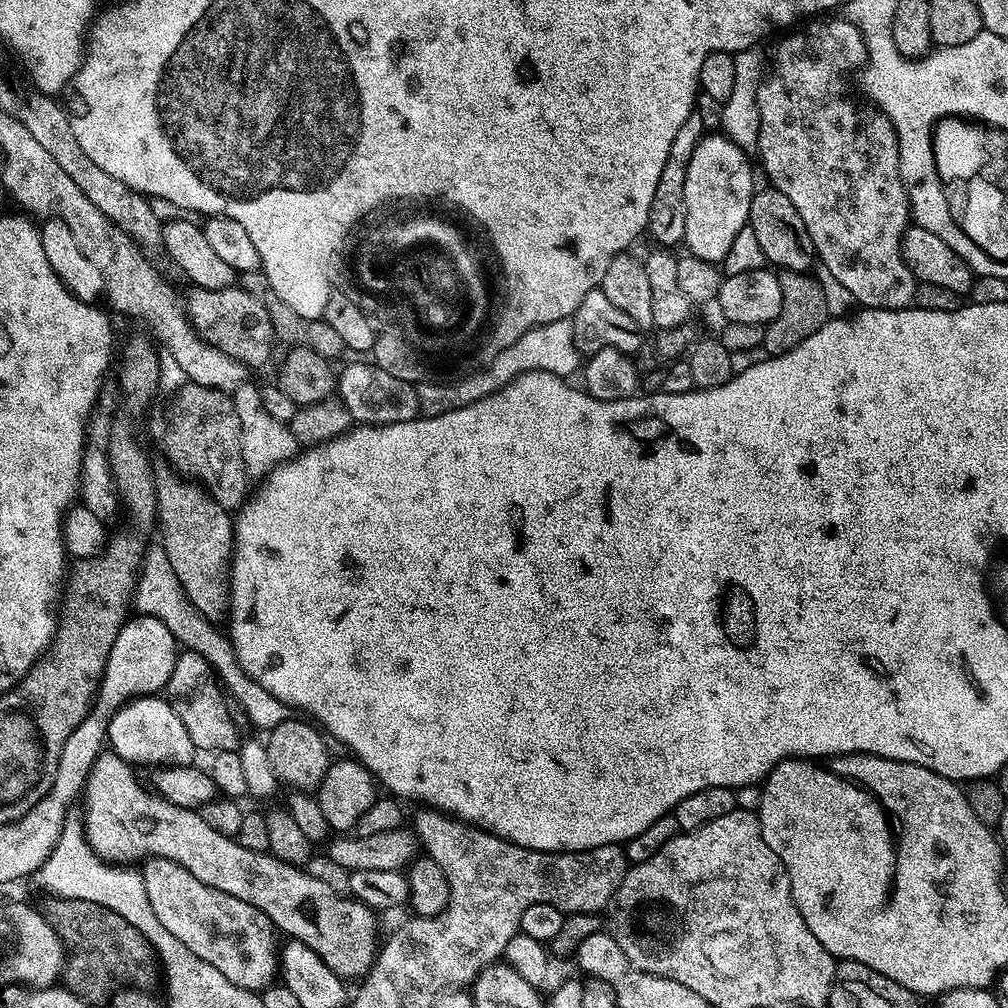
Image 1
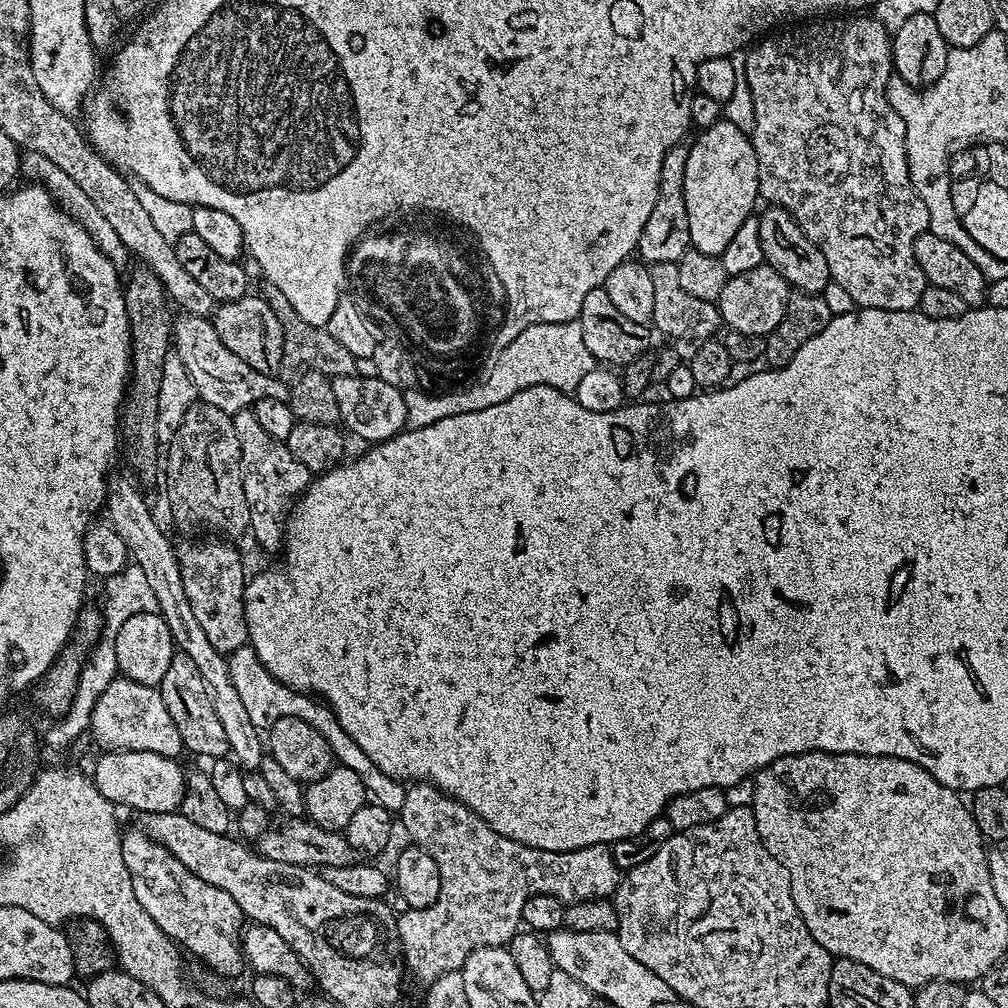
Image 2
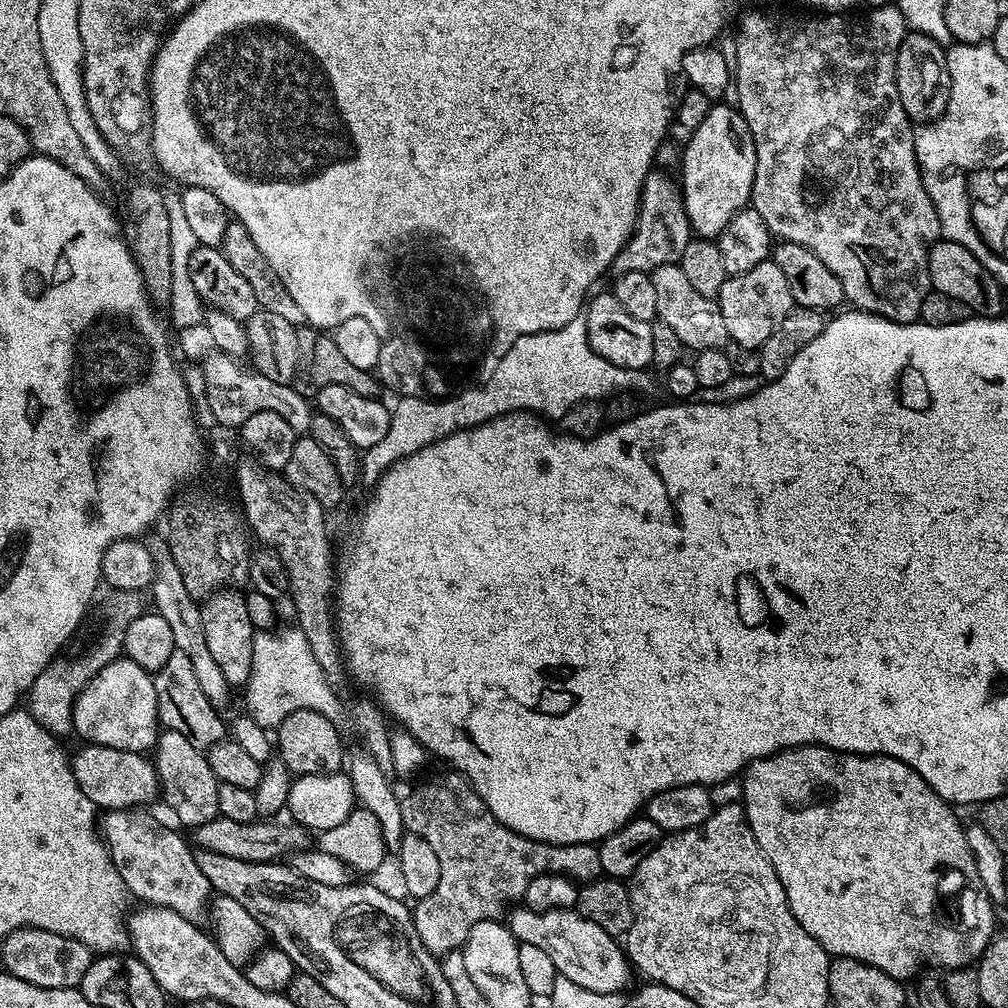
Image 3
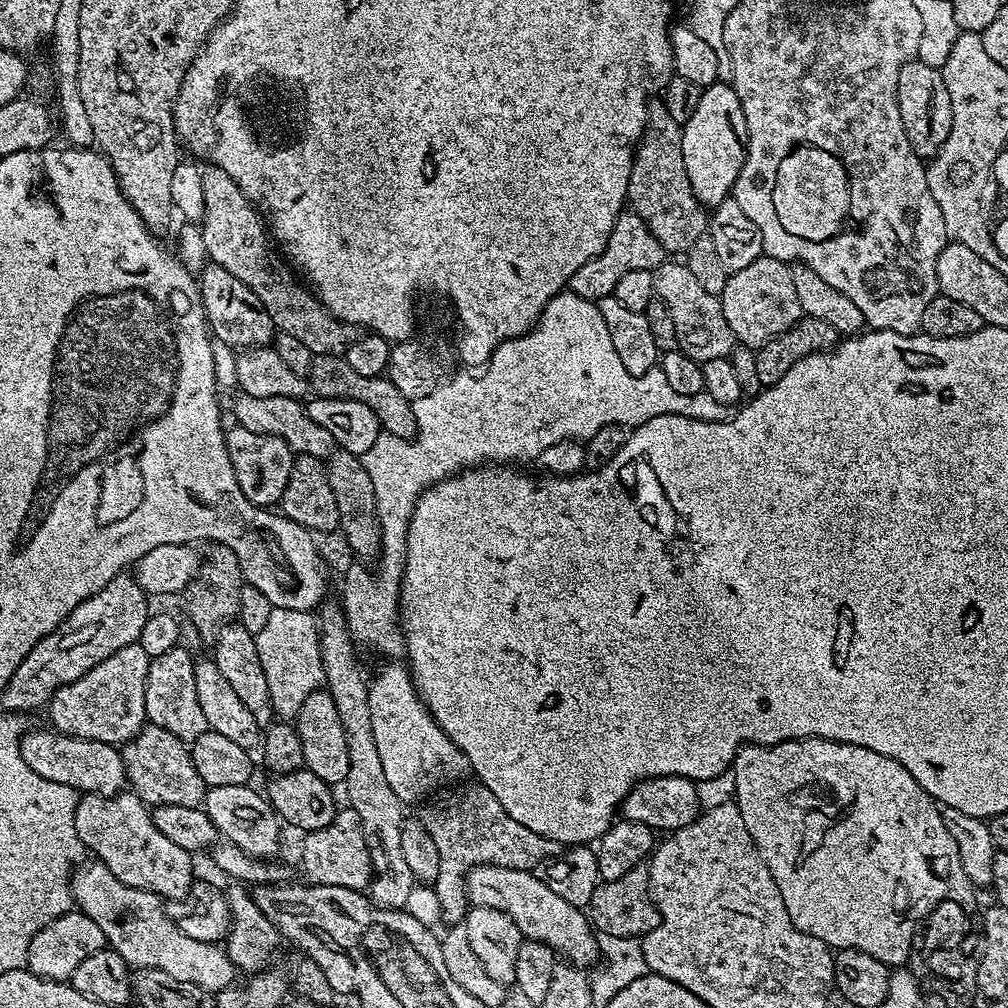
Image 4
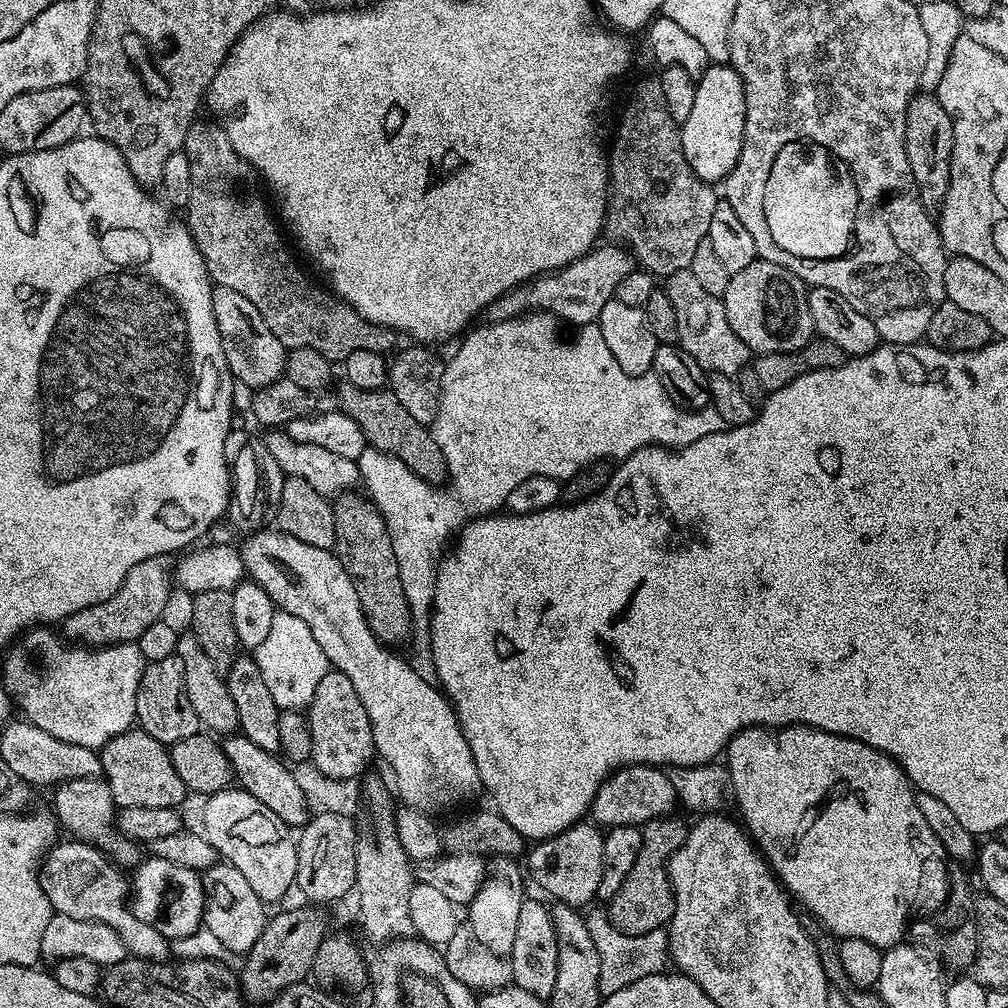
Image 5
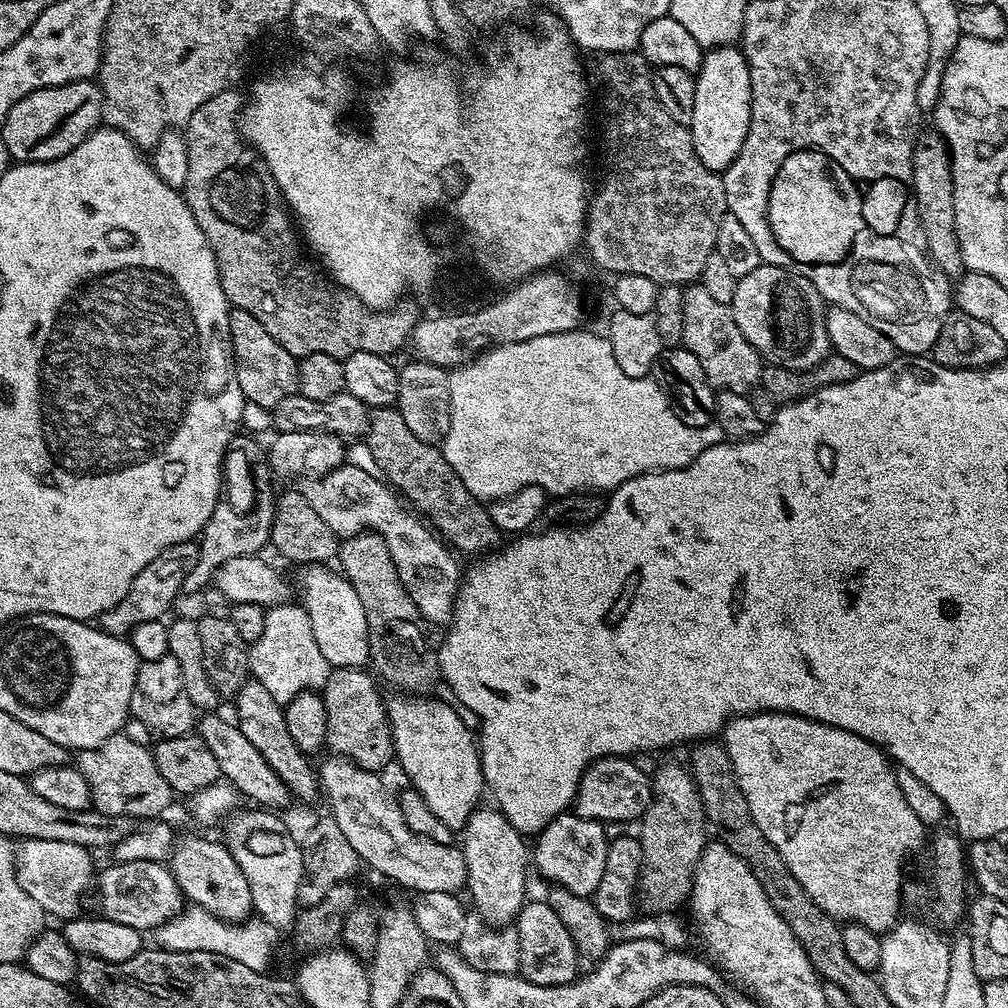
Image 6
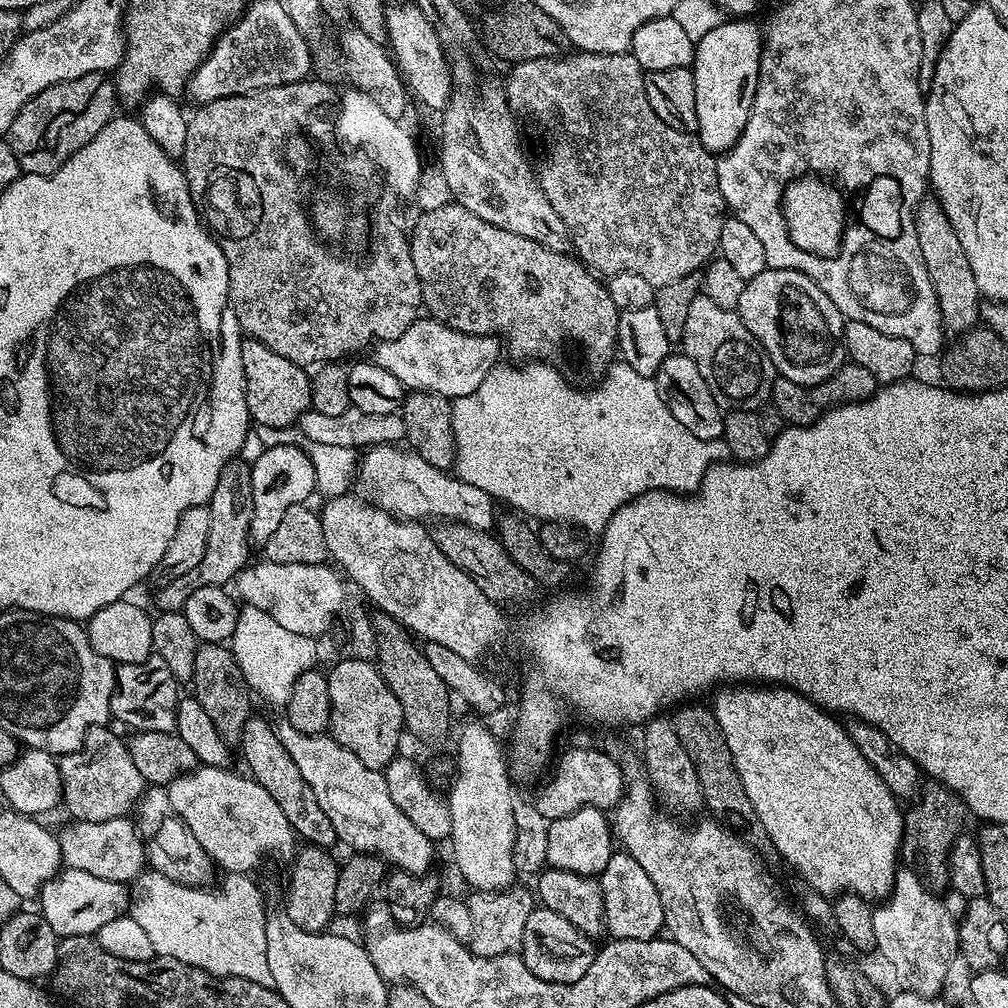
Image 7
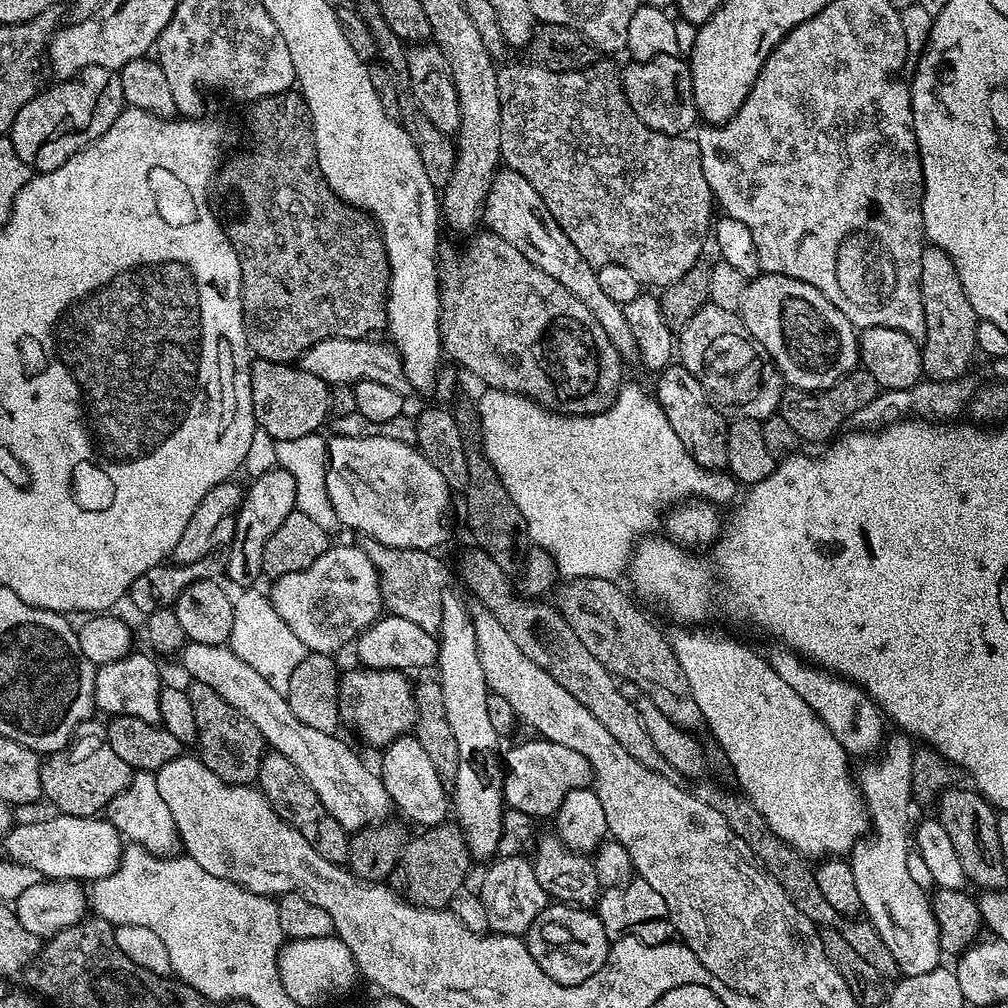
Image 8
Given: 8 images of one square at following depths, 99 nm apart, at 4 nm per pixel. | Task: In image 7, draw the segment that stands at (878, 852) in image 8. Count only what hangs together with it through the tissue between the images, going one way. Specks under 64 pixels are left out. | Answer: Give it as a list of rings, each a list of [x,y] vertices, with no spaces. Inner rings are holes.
[[[904,866],[897,871],[892,891],[883,903],[873,907],[872,917],[876,948],[892,967],[899,987],[923,996],[940,996],[948,967],[960,951],[958,920],[950,916],[943,899],[913,869]]]

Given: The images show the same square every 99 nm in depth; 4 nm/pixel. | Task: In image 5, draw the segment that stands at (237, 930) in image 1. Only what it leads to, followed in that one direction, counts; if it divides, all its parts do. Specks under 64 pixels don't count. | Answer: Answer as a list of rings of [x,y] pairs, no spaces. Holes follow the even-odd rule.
[[[74,778],[55,785],[51,811],[59,827],[64,828],[77,840],[83,840],[100,849],[111,863],[124,870],[135,869],[142,859],[141,845],[119,830],[113,830],[117,806],[110,794],[110,786],[102,778]],[[112,831],[112,832],[111,832]],[[128,868],[128,869],[127,869]]]

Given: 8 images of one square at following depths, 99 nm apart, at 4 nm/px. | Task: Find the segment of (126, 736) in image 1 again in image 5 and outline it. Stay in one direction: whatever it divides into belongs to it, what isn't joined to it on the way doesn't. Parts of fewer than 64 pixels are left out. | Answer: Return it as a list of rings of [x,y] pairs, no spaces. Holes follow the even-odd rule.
[[[33,626],[12,641],[10,647],[3,653],[4,656],[4,681],[2,687],[9,693],[13,705],[22,711],[23,719],[29,724],[38,726],[38,730],[46,730],[46,734],[54,734],[54,738],[62,738],[62,742],[74,742],[74,746],[86,746],[97,750],[103,748],[106,742],[110,742],[118,734],[129,731],[136,720],[136,695],[138,686],[142,682],[145,659],[140,653],[140,648],[136,642],[130,644],[109,644],[107,646],[96,646],[89,650],[84,646],[73,646],[66,642],[65,637],[59,631],[51,632],[53,629],[48,626]]]

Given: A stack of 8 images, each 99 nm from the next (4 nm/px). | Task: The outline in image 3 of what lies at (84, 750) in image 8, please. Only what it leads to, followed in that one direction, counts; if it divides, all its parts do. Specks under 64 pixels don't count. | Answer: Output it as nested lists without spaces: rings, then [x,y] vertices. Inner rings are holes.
[[[167,730],[161,731],[156,737],[154,749],[154,763],[156,777],[160,779],[160,792],[162,800],[172,807],[172,812],[184,824],[189,824],[189,829],[194,830],[215,816],[221,815],[218,796],[220,781],[216,779],[214,770],[210,770],[207,755],[186,738],[186,734],[178,734]]]

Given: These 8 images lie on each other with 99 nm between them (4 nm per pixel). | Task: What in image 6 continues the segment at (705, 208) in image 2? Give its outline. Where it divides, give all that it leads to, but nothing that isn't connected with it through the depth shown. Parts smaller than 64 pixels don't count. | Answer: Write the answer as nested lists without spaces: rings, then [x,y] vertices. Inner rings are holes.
[[[736,46],[713,48],[700,63],[699,72],[695,73],[694,118],[690,125],[694,154],[702,166],[711,172],[723,173],[738,158],[742,142],[750,130],[752,113],[752,87],[750,70],[743,51]]]

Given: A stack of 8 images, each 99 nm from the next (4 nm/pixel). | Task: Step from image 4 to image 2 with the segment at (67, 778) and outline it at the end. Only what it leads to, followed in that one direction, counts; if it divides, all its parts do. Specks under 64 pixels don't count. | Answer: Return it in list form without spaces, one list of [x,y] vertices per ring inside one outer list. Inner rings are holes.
[[[109,752],[96,760],[96,769],[90,772],[92,782],[102,794],[102,798],[121,809],[133,808],[136,812],[174,812],[184,800],[186,787],[185,769],[176,765],[171,756],[150,754],[149,752]]]

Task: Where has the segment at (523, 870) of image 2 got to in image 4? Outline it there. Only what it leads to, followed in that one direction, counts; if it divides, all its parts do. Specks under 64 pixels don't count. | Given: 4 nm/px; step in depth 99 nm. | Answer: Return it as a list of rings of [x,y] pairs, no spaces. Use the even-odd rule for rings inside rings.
[[[472,782],[469,788],[459,788],[437,795],[418,816],[438,849],[438,878],[434,887],[443,919],[452,926],[463,921],[469,907],[466,877],[471,868],[489,864],[510,870],[535,870],[538,862],[554,858],[562,851],[562,845],[556,840],[542,838],[542,834],[534,834],[534,830],[522,826],[522,822],[514,822],[514,818],[502,810],[502,802],[483,784]]]

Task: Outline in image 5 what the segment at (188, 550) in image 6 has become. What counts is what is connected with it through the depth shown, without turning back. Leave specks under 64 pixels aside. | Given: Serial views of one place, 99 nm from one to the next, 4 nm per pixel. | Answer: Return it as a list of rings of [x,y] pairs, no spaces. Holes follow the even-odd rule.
[[[171,555],[146,558],[126,574],[122,586],[106,602],[78,610],[62,621],[62,632],[80,646],[130,644],[140,639],[154,622],[165,615],[168,595],[174,592],[174,560]]]

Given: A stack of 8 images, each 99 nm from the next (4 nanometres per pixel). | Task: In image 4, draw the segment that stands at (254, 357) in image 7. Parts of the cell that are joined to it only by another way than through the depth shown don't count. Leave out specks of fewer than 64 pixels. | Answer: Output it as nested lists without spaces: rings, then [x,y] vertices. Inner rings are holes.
[[[211,262],[205,263],[204,269],[198,273],[198,283],[204,318],[208,321],[211,335],[219,343],[221,340],[222,343],[229,344],[232,350],[251,350],[273,343],[274,329],[270,314],[266,314],[262,302],[258,302],[258,294],[254,294],[250,286],[238,282],[234,274]]]

